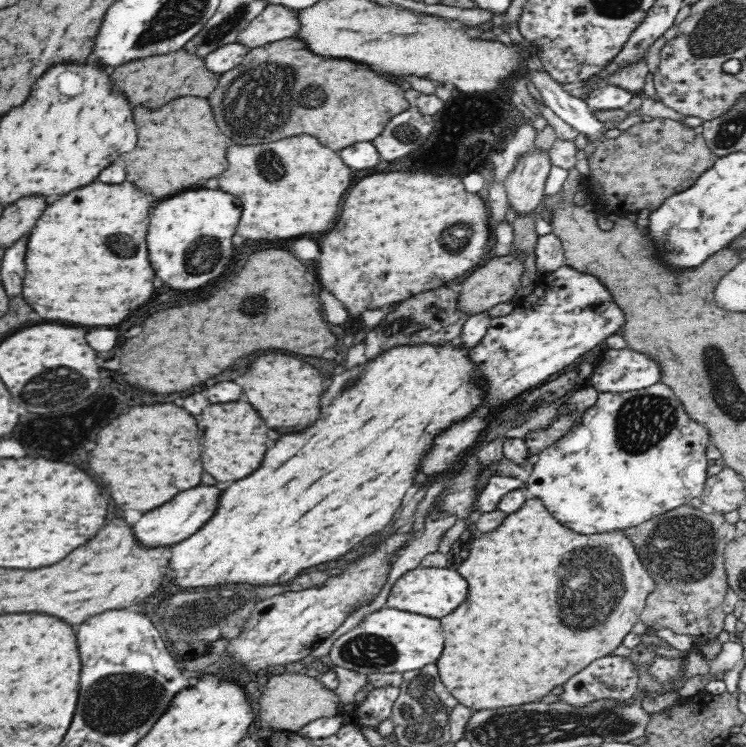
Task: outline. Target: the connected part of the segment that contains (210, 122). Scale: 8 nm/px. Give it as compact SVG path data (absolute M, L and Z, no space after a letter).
M184 96L158 110L136 106L134 118L138 126L138 144L132 152L122 154L120 160L126 164L126 180L134 182L146 194L172 196L200 180L210 180L228 168L226 154L214 152L224 152L230 140L216 126L206 98Z

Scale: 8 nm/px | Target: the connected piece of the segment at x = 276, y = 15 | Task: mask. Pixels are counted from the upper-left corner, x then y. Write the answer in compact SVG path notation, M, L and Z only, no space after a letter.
M268 5L239 35L238 42L248 48L258 48L294 36L300 30L299 10L281 5Z

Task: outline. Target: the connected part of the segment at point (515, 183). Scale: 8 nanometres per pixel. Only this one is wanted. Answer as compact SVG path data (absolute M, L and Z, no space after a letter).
M534 144L534 148L520 154L516 166L506 174L504 188L518 215L531 214L538 207L552 165L549 151Z

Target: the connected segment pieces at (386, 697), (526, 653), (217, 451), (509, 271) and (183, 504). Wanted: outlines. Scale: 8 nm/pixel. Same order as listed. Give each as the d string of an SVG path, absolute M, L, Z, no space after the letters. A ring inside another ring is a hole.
M398 687L371 688L368 690L366 702L356 704L354 712L350 714L357 724L377 729L382 721L391 718L393 706L399 696Z
M536 497L527 500L524 506L521 506L516 512L506 515L506 518L493 531L482 533L479 538L474 539L471 542L468 558L458 566L457 571L468 580L468 600L460 608L456 608L452 614L442 618L446 646L444 646L440 660L435 663L440 670L441 682L444 682L444 686L452 692L452 697L473 711L519 706L519 704L535 704L542 697L547 696L556 686L563 686L571 676L578 674L585 666L610 654L612 650L616 650L622 644L624 636L639 621L646 606L646 599L656 588L656 581L645 569L634 543L622 530L611 530L604 532L604 534L576 534L576 532L568 530L566 526L562 526L560 522L556 522L556 518L552 514L548 514L544 503ZM556 602L562 606L564 624L560 620L560 610L558 610Z
M248 402L210 404L200 416L196 416L198 428L206 434L200 436L200 452L204 470L218 482L234 482L260 468L260 462L268 450L268 426L260 414Z
M504 254L504 256L492 257L482 267L470 272L460 281L459 308L466 314L473 315L489 310L501 302L511 301L520 286L520 278L525 271L523 263L524 259L522 258L512 254Z
M206 484L176 494L170 502L166 502L164 506L156 510L150 510L134 524L138 542L142 546L171 546L182 542L200 530L215 515L218 502L220 502L220 494L222 490L218 486L206 486Z

